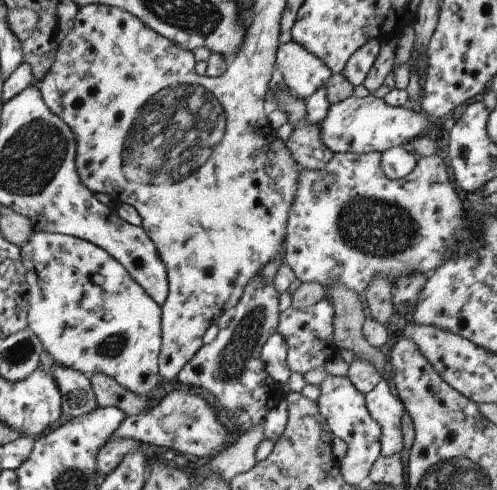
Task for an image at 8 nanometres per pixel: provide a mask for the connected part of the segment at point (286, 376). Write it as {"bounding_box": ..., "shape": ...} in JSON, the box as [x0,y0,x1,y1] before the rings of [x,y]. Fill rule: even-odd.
{"bounding_box":[260,333,291,386],"shape":[[[278,333],[270,335],[270,338],[262,346],[260,360],[264,362],[264,368],[268,376],[282,386],[291,378],[291,370],[288,367],[287,345],[284,336]]]}

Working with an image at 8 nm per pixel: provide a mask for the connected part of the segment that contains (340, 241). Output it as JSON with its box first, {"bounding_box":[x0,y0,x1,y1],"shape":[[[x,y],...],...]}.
{"bounding_box":[284,152,478,297],"shape":[[[353,152],[336,153],[322,170],[316,170],[316,172],[300,170],[298,172],[298,190],[296,196],[294,196],[294,202],[292,202],[292,206],[290,206],[287,218],[285,238],[286,255],[284,256],[284,262],[290,265],[296,278],[301,280],[301,282],[318,282],[326,291],[332,288],[332,284],[336,284],[342,288],[356,292],[358,296],[364,297],[366,288],[368,288],[368,284],[372,282],[374,276],[388,278],[393,284],[394,280],[398,280],[398,278],[402,278],[402,276],[408,276],[408,274],[412,274],[412,272],[426,272],[431,274],[436,268],[440,268],[442,264],[446,264],[446,260],[450,260],[450,258],[462,258],[462,256],[466,256],[470,250],[476,250],[476,248],[478,248],[475,225],[473,225],[472,220],[468,220],[468,215],[464,212],[463,205],[466,200],[460,197],[453,183],[450,182],[448,170],[440,152],[426,157],[418,157],[416,168],[414,168],[406,178],[402,179],[388,178],[388,176],[382,172],[380,158],[382,158],[382,153],[379,152],[364,154]]]}

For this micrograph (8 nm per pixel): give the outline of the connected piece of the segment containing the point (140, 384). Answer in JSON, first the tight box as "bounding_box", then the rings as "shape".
{"bounding_box":[19,230,162,395],"shape":[[[35,230],[34,234],[28,238],[28,242],[24,242],[19,248],[20,252],[22,252],[21,260],[24,268],[26,268],[26,284],[28,284],[26,300],[30,304],[30,308],[28,308],[28,329],[32,330],[40,338],[44,350],[54,358],[55,365],[60,364],[61,366],[66,366],[66,368],[74,368],[74,370],[78,370],[87,376],[96,374],[96,372],[102,372],[102,374],[114,378],[120,386],[132,390],[134,394],[149,395],[149,393],[152,393],[154,395],[154,387],[160,382],[158,359],[162,346],[161,306],[156,304],[144,292],[144,288],[126,272],[126,268],[122,264],[115,258],[112,258],[104,249],[91,242],[71,237],[70,235]]]}

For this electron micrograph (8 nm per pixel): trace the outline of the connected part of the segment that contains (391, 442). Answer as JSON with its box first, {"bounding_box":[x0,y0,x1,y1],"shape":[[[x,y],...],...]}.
{"bounding_box":[365,378,405,455],"shape":[[[382,378],[374,390],[365,394],[365,403],[382,430],[381,455],[402,454],[404,442],[401,422],[405,408],[402,401],[390,392],[386,378]]]}

